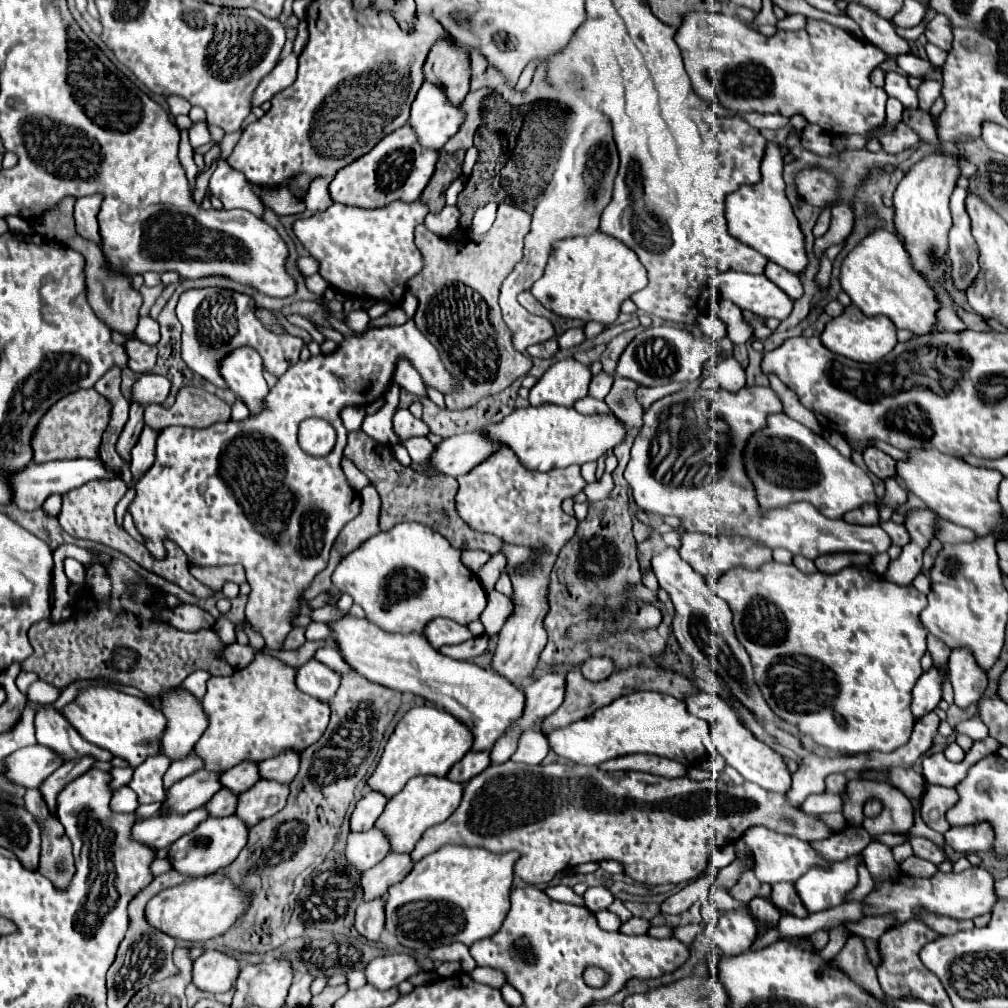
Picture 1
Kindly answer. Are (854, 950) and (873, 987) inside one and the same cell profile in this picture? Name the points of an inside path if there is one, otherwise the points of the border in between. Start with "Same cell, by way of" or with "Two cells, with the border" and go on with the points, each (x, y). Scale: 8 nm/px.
Same cell, by way of (858, 964)

